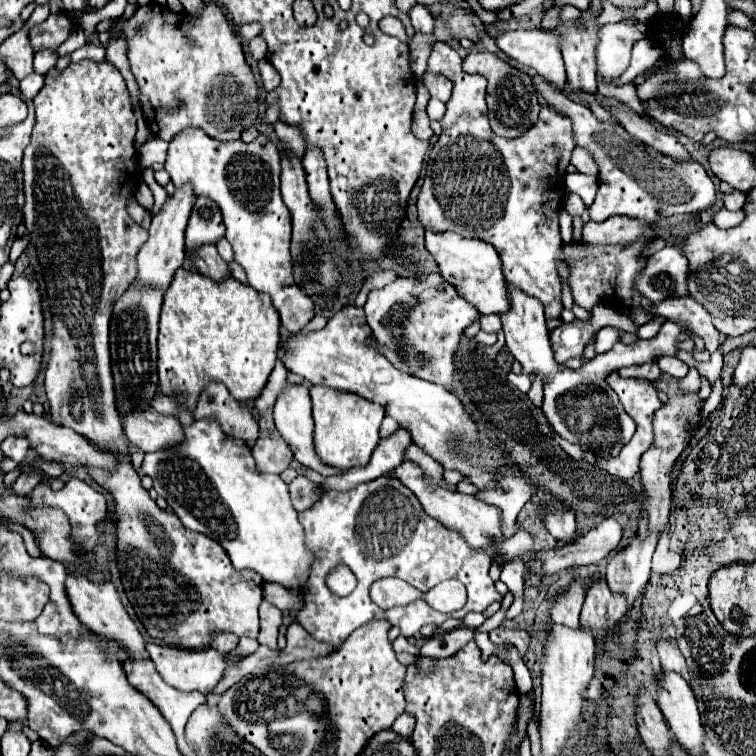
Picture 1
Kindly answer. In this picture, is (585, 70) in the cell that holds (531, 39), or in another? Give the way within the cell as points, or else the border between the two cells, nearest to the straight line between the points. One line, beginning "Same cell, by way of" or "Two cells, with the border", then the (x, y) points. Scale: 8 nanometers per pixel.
Two cells, with the border (542, 29), (546, 31), (557, 31), (558, 35), (560, 35), (560, 47), (567, 77), (566, 87)

